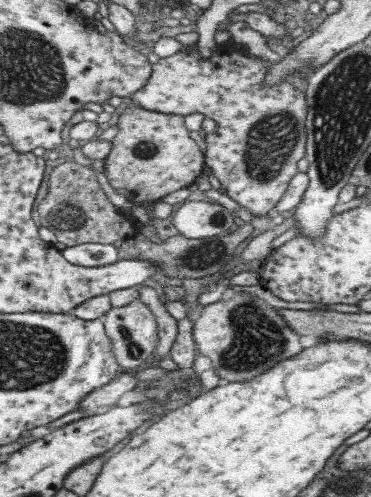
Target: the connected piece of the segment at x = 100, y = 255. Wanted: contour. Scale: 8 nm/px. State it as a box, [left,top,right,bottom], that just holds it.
[61,243,119,268]

